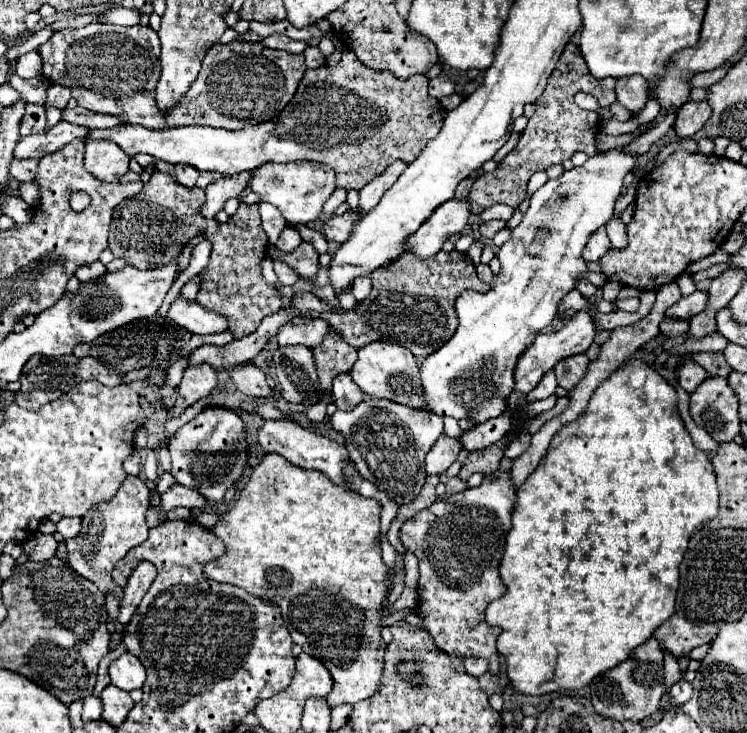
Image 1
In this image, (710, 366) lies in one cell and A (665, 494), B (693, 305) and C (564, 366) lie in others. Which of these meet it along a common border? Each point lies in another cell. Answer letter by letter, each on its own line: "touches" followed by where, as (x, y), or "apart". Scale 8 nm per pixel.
A: apart
B: apart
C: apart

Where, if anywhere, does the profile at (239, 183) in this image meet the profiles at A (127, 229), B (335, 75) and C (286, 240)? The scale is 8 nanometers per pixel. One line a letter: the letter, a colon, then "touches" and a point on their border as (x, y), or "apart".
A: touches (202, 205)
B: touches (237, 173)
C: apart

